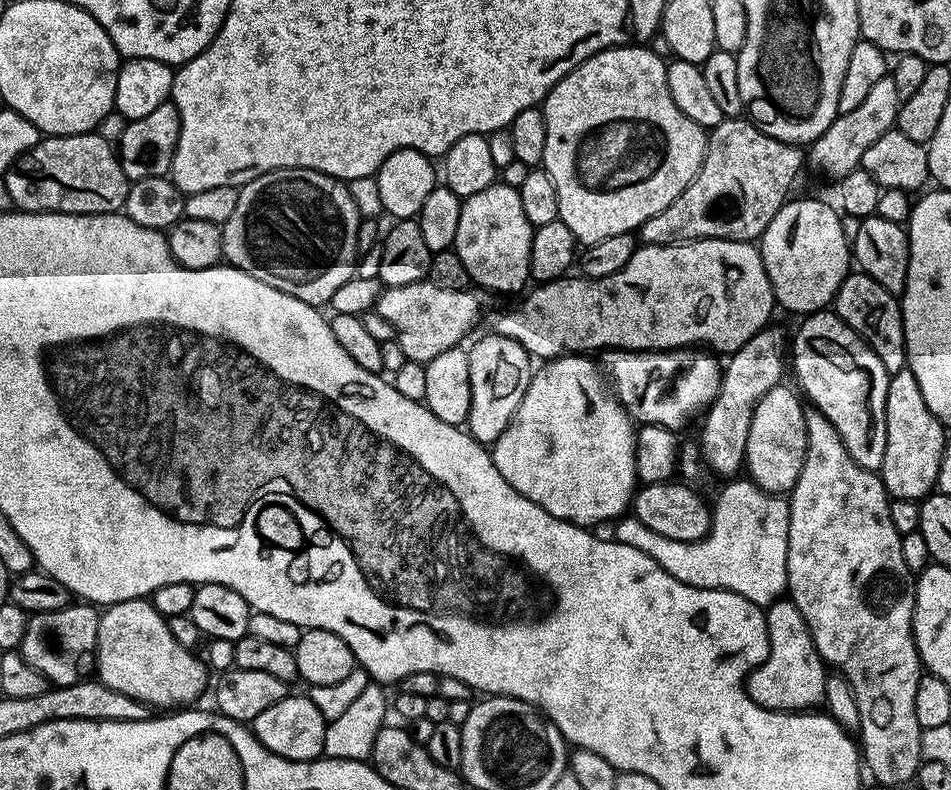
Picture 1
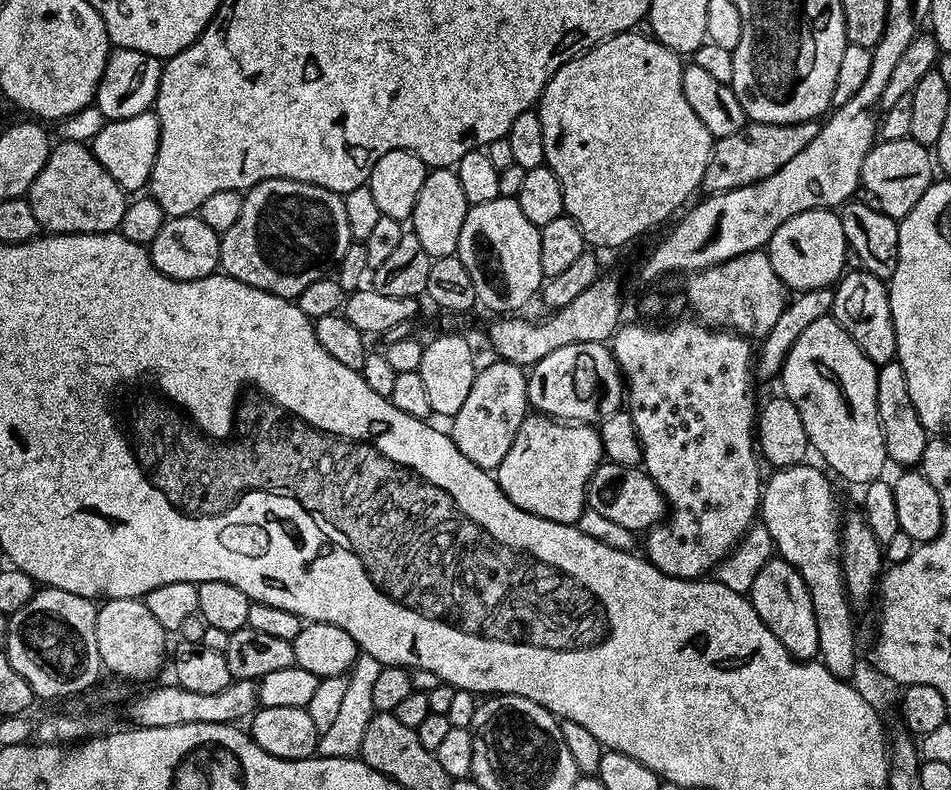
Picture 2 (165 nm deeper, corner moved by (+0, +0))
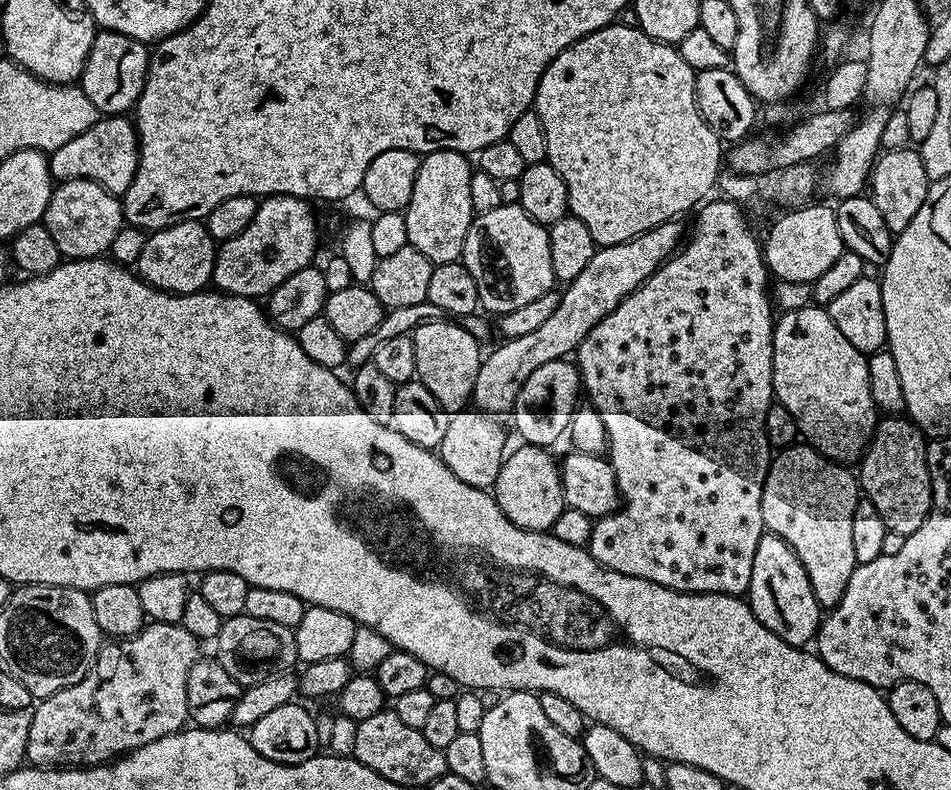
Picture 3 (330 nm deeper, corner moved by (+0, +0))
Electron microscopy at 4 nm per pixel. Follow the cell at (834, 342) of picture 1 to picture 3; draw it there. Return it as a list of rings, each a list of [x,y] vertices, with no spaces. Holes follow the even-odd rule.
[[[827,307],[799,308],[793,312],[784,312],[781,317],[781,320],[779,317],[775,321],[772,330],[772,390],[775,399],[786,406],[790,414],[794,414],[796,424],[800,427],[800,436],[816,451],[845,466],[851,465],[851,460],[852,463],[859,461],[878,423],[878,409],[870,394],[868,356],[854,350],[854,346],[846,342],[842,330],[834,326]]]

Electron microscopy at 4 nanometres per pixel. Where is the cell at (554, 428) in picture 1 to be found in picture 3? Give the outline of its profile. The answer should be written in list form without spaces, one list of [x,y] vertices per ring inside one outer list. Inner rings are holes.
[[[521,443],[517,452],[509,451],[496,479],[494,495],[502,514],[514,526],[531,532],[547,532],[565,508],[564,491],[560,481],[560,464],[549,449]]]

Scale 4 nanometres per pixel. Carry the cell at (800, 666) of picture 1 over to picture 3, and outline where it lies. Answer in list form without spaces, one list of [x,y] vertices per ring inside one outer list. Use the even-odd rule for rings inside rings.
[[[765,531],[758,550],[754,550],[754,570],[750,574],[746,599],[758,622],[762,622],[775,639],[786,642],[790,648],[804,648],[815,641],[822,619],[820,603],[814,598],[814,590],[810,590],[810,578],[806,578],[798,554],[773,532]]]

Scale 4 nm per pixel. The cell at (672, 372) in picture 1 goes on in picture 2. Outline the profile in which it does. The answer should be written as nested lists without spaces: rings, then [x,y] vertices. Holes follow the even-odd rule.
[[[600,341],[560,346],[533,364],[528,377],[528,403],[541,416],[573,423],[598,424],[610,414],[621,411],[626,384],[611,347]]]

